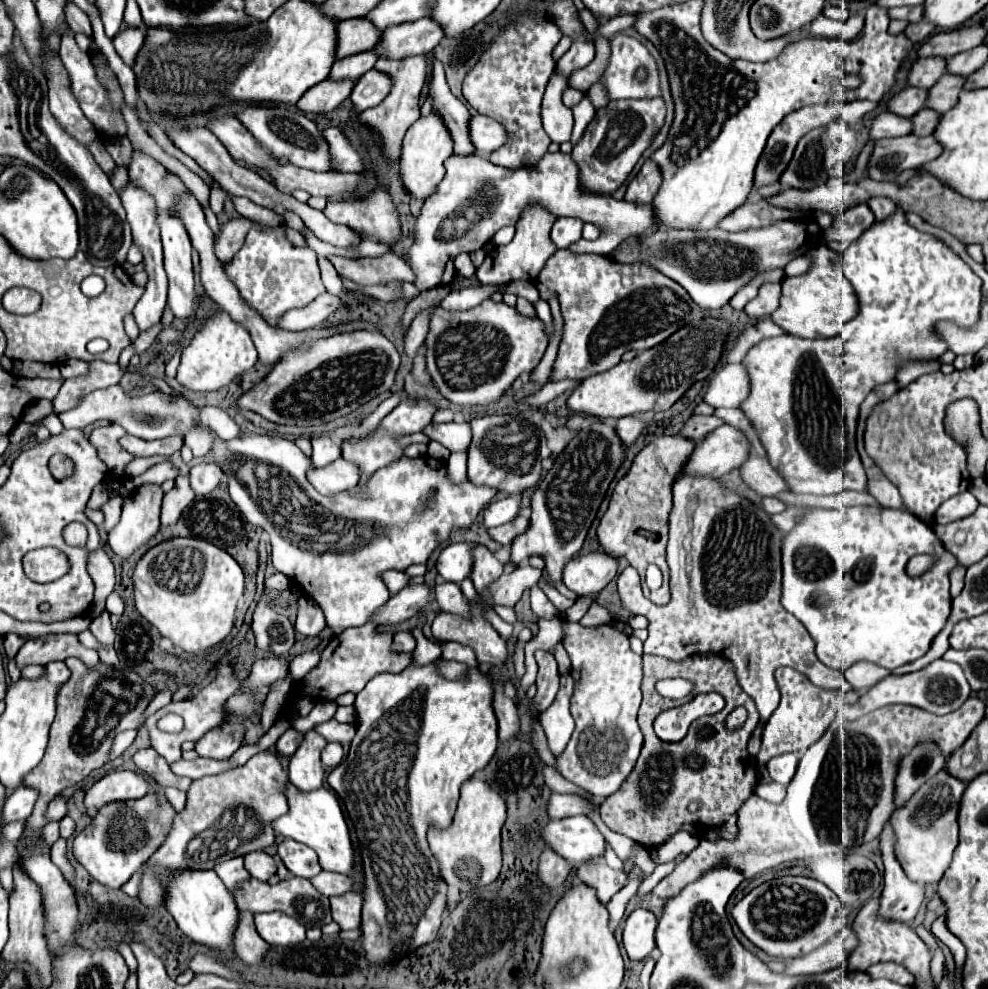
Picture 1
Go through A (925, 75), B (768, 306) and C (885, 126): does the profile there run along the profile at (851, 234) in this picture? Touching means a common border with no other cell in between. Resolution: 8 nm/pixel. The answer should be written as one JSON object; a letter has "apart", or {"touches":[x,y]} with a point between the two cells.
{"A":"apart","B":"apart","C":"apart"}

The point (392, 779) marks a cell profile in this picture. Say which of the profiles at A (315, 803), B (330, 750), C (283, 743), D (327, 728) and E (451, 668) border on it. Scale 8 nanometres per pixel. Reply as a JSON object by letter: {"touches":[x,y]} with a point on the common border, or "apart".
{"A":{"touches":[335,794]},"B":{"touches":[338,764]},"C":"apart","D":{"touches":[355,733]},"E":{"touches":[448,678]}}

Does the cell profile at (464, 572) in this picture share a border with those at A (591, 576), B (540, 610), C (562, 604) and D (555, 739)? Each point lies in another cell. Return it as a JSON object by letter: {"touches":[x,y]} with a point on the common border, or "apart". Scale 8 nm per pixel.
{"A":"apart","B":"apart","C":"apart","D":"apart"}

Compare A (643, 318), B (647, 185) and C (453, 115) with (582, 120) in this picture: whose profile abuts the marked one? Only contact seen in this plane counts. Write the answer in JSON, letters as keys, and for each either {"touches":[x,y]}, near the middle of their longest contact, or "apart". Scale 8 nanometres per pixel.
{"A":"apart","B":"apart","C":"apart"}

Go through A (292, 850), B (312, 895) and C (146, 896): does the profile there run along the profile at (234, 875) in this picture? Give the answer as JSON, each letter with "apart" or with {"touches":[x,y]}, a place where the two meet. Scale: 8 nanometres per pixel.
{"A":"apart","B":{"touches":[239,883]},"C":{"touches":[226,860]}}

